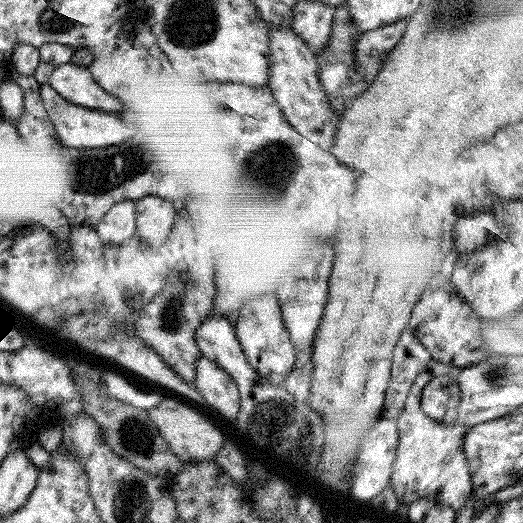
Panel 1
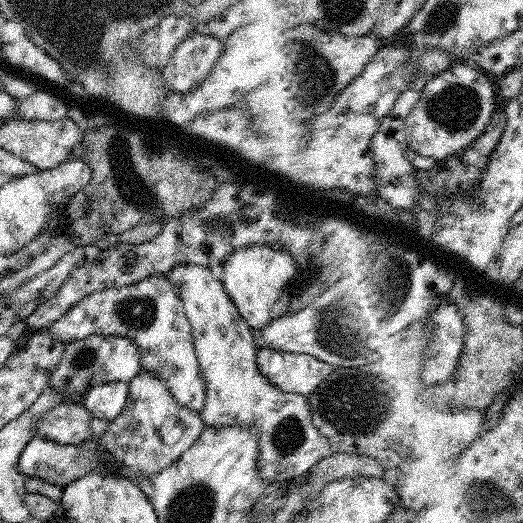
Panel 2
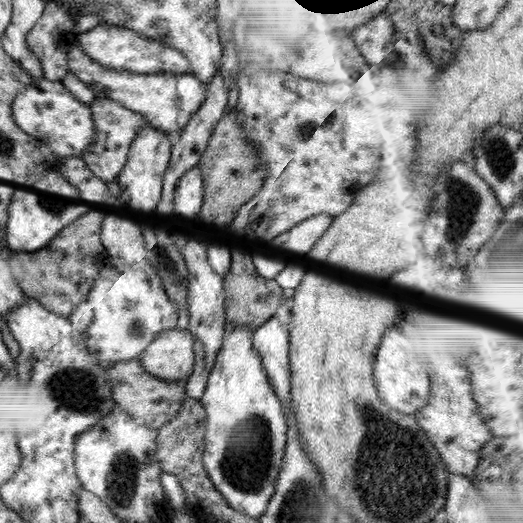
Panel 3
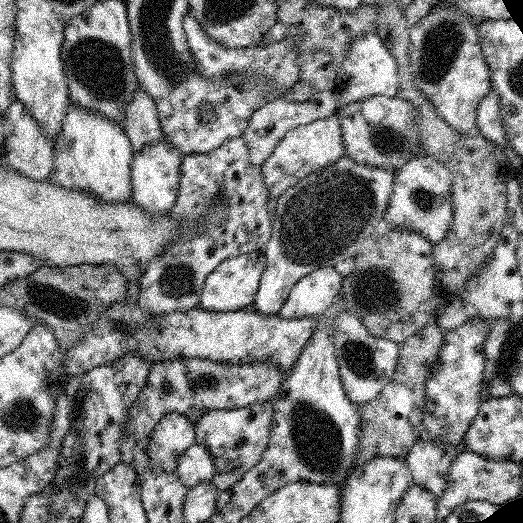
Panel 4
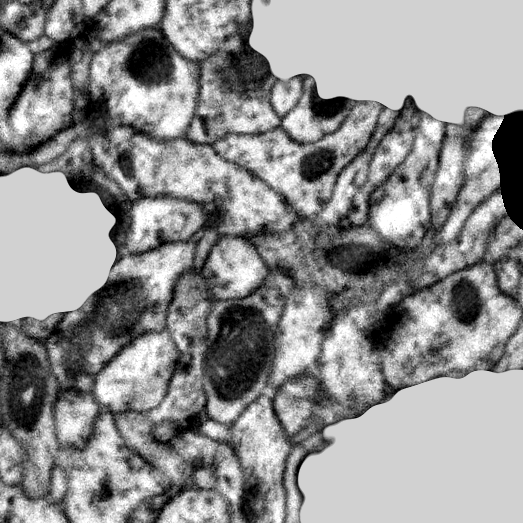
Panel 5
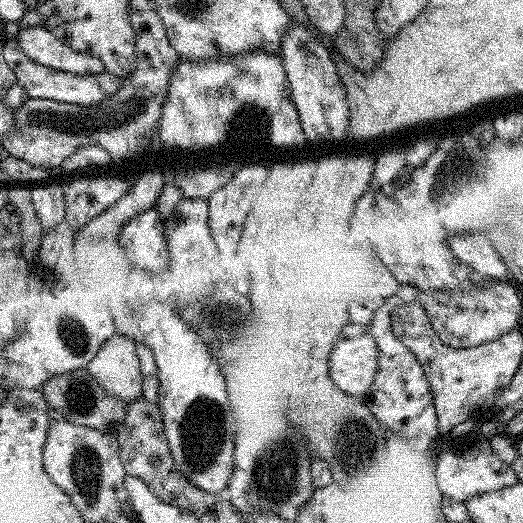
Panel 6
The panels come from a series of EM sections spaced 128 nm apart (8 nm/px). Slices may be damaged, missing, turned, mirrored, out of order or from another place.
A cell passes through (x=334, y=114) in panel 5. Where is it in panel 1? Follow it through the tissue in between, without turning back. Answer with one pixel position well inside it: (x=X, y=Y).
(x=152, y=219)

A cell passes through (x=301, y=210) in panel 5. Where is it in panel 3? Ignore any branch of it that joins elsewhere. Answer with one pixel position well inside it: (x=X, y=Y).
(x=206, y=305)

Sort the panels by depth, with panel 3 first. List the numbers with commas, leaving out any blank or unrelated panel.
3, 6, 1, 4, 2, 5

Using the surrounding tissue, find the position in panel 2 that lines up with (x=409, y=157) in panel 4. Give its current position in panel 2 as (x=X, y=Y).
(x=459, y=290)

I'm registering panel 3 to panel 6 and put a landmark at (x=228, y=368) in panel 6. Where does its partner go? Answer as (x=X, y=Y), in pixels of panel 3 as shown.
(x=278, y=365)

